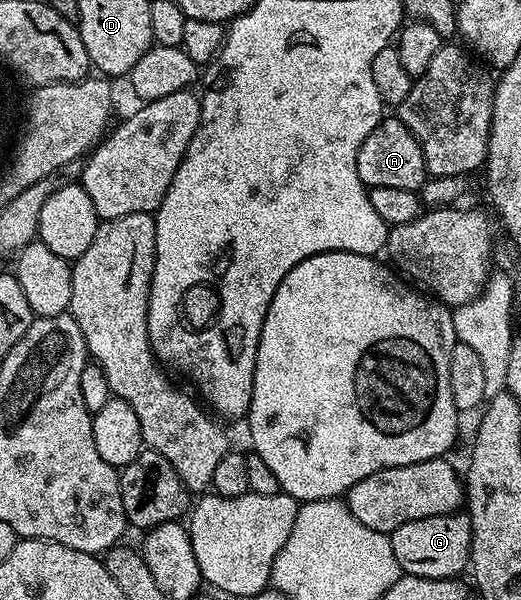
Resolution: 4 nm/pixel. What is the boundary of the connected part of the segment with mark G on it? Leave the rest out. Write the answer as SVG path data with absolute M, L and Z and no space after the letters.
M463 512L409 520L401 524L401 528L392 530L389 537L393 556L397 556L403 574L422 578L459 578L471 561L471 521Z

